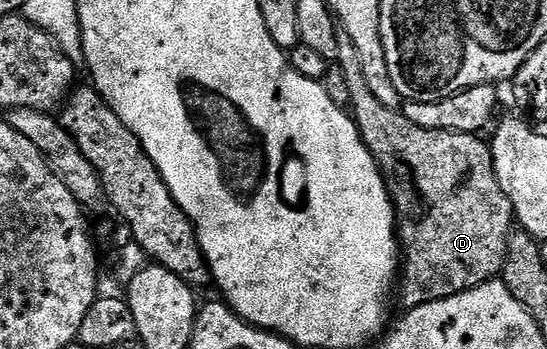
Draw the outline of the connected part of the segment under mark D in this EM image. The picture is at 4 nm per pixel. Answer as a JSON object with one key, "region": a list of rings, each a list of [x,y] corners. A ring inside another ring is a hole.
{"region":[[[338,29],[338,65],[345,73],[347,87],[350,88],[350,113],[356,120],[356,126],[360,130],[362,140],[366,148],[374,156],[374,160],[380,166],[380,172],[384,176],[384,182],[388,185],[388,192],[392,195],[392,205],[396,207],[396,229],[398,231],[398,241],[402,247],[402,269],[398,275],[398,294],[400,290],[400,302],[404,308],[430,304],[434,300],[446,300],[450,296],[458,296],[470,288],[478,288],[482,284],[493,281],[503,271],[504,261],[508,255],[508,242],[514,233],[514,215],[510,196],[502,192],[502,184],[498,184],[498,176],[494,172],[494,160],[492,159],[492,147],[487,141],[483,142],[480,134],[463,134],[462,132],[450,132],[449,130],[431,130],[430,128],[418,128],[400,110],[391,110],[370,92],[370,87],[366,84],[366,76],[362,76],[362,63],[358,61],[358,52],[354,48],[350,36],[346,36],[344,30]]]}

